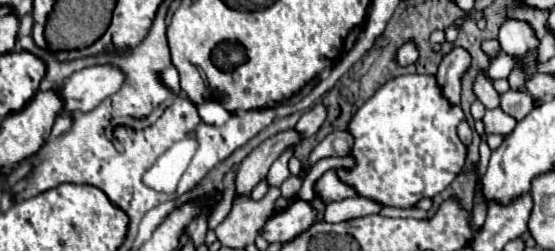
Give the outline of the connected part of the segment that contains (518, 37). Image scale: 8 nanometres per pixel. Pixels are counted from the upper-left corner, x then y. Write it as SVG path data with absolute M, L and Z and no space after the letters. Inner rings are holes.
M507 17L507 21L499 29L499 41L501 41L503 53L511 57L519 57L517 65L523 67L525 77L531 77L537 73L539 39L535 37L535 31L529 23Z

